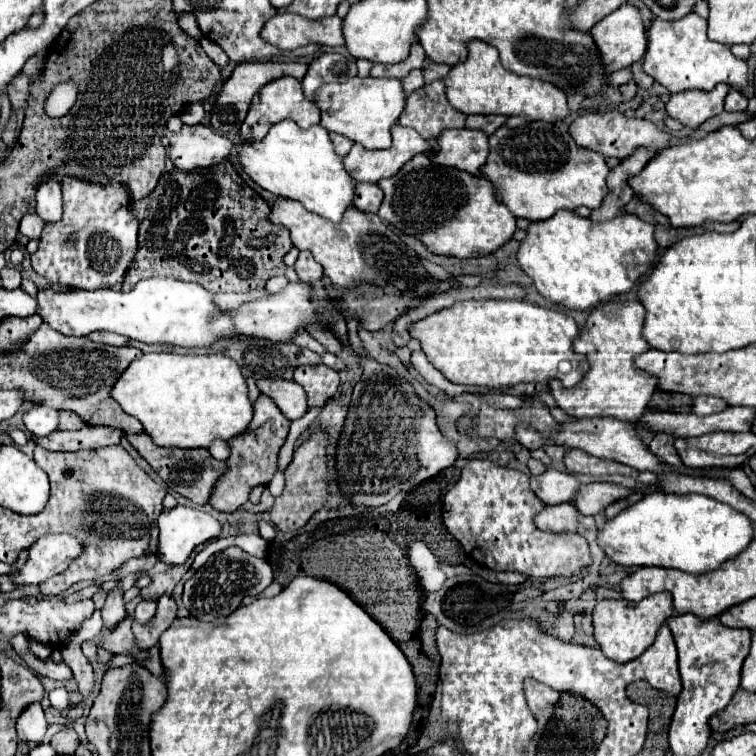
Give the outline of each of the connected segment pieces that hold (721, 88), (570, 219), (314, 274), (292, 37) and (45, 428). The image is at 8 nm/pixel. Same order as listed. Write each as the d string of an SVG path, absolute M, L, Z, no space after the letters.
M718 84L714 90L686 90L670 96L666 110L672 118L680 120L686 128L698 128L706 120L724 112L724 96L728 94L728 84Z
M558 210L550 220L530 222L530 226L526 228L526 238L518 248L520 268L534 280L538 292L556 304L578 310L590 310L594 308L594 304L604 302L610 296L628 292L634 286L634 282L650 268L654 256L654 226L626 212L608 222L592 222L590 218L582 218L576 212Z
M300 252L298 260L296 260L296 264L294 264L294 270L296 270L298 278L300 278L302 282L308 282L308 284L318 282L318 280L322 280L322 276L324 276L322 266L310 256L310 252Z
M276 14L266 22L262 38L282 50L296 50L308 44L344 46L342 20L338 16L326 16L322 20L308 20L298 14Z
M32 406L22 418L26 430L32 436L48 436L50 432L58 430L58 412L48 406Z

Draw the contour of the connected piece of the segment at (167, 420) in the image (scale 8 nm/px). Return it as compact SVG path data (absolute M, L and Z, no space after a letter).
M144 354L124 370L110 390L110 396L126 414L142 422L144 432L154 444L164 448L208 448L216 438L230 440L244 432L252 420L252 402L248 400L248 386L240 366L222 354Z

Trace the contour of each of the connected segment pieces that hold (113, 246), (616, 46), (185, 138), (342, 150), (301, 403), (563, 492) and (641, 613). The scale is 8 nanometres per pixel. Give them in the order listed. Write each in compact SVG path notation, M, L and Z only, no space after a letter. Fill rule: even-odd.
M66 176L62 180L62 194L64 194L62 220L44 226L40 246L32 254L32 268L50 284L60 284L64 288L98 290L120 284L138 250L138 218L130 210L130 194L126 186L122 186L120 182L110 182L108 186L102 186L78 180L74 176Z
M624 4L616 12L608 14L604 20L600 20L592 30L590 30L598 52L602 54L602 64L606 66L606 72L616 72L620 68L628 68L634 62L638 62L644 52L646 52L646 28L642 22L642 16L638 8Z
M184 124L180 132L168 132L168 138L170 138L168 156L174 162L174 166L184 172L220 164L234 148L234 144L228 138L214 134L210 128L202 124L194 126Z
M330 134L330 140L332 140L332 144L334 144L334 152L336 152L340 158L344 158L344 156L350 152L350 148L352 148L352 142L350 142L350 140L344 140L344 136Z
M274 378L274 380L256 380L256 386L262 394L266 394L268 398L272 398L276 402L280 412L288 420L302 418L308 412L306 392L294 380L278 380L278 378Z
M548 468L542 476L530 476L530 488L544 504L554 506L570 502L574 492L578 492L580 482L570 474L562 474L554 468Z
M670 592L648 596L646 600L638 604L630 604L626 600L602 600L594 608L594 638L604 652L606 658L626 664L640 654L646 652L646 648L654 642L658 628L674 614L672 608L672 596Z

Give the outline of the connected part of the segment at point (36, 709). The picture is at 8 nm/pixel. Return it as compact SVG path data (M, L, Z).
M32 702L30 706L24 708L26 712L22 712L16 720L16 730L18 730L18 738L20 740L32 740L32 742L42 742L48 722L44 718L44 710L40 706L40 702Z

